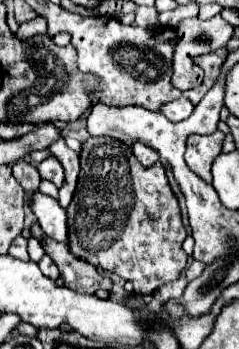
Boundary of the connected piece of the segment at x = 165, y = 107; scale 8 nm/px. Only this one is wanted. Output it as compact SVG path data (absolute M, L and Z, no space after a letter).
M178 98L160 106L160 114L164 114L172 122L180 122L192 114L192 102L188 98Z

